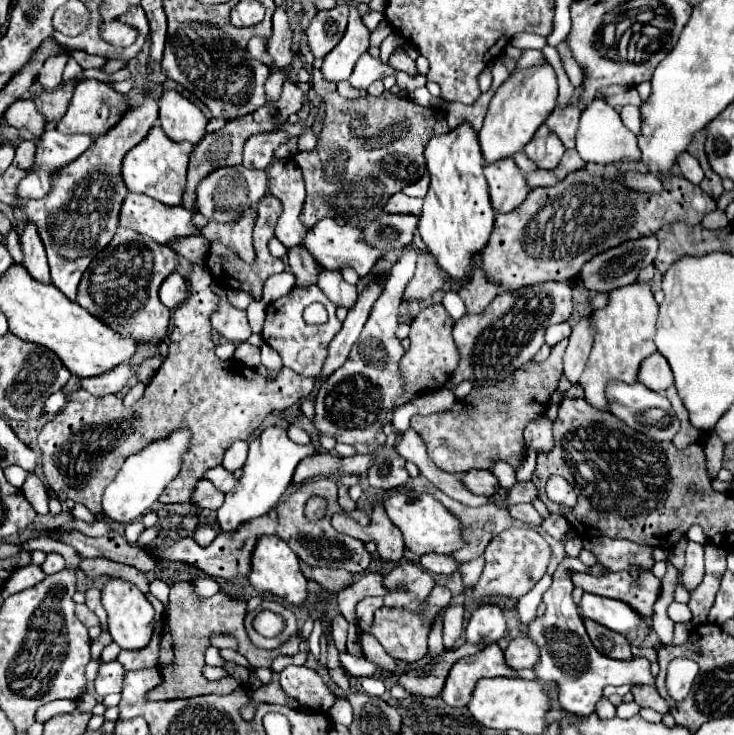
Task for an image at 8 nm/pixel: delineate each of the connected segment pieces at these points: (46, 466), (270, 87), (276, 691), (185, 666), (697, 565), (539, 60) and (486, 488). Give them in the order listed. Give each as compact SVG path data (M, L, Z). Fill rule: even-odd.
M193 264L187 276L191 296L183 306L173 310L169 356L135 406L123 408L117 396L95 398L79 388L67 398L65 408L43 426L39 432L41 466L59 500L69 498L85 504L93 514L101 514L103 490L113 482L125 458L139 452L147 442L165 438L175 428L189 426L193 440L189 454L185 454L183 470L159 496L163 504L189 502L195 484L211 466L221 464L231 442L247 440L269 412L285 410L313 392L315 380L295 374L291 368L283 368L277 378L267 380L243 364L239 364L239 370L235 362L221 364L211 338L211 312L219 310L221 298L213 294L211 280L211 274L203 266ZM113 424L127 424L127 428L111 428Z
M273 70L273 72L271 72L271 76L269 76L267 82L265 82L265 92L267 92L267 100L269 100L269 102L273 102L273 100L279 98L281 84L283 84L285 78L287 78L287 74L285 74L283 70Z
M273 678L269 684L261 684L261 688L257 688L253 692L253 700L255 702L271 702L271 704L283 704L283 706L299 706L299 702L291 696L285 694L285 690L281 688L279 680Z
M175 582L169 592L169 606L163 612L163 638L159 646L159 672L161 684L145 694L147 700L163 700L163 698L189 698L199 694L227 694L235 690L240 683L233 676L225 676L221 680L207 680L203 676L205 668L205 650L211 646L213 634L229 634L239 644L239 654L243 654L251 666L271 666L273 658L279 654L297 654L301 638L291 638L283 646L275 650L257 648L243 628L245 616L245 600L231 598L229 594L215 594L211 598L203 598L193 592L191 582Z
M689 542L685 558L687 562L685 572L681 574L681 582L687 590L693 590L703 580L703 546L697 542Z
M525 50L523 56L517 60L513 72L517 72L517 70L527 70L527 68L531 68L531 66L541 66L541 64L545 64L545 62L547 62L547 60L545 60L545 56L543 56L541 50Z
M469 470L469 472L463 472L463 476L459 478L471 492L483 494L483 496L491 496L497 486L497 478L489 470Z

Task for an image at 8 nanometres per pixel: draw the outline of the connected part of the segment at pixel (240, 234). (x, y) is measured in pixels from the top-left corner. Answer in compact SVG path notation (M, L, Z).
M251 208L247 210L247 214L243 214L243 218L239 218L239 222L235 224L217 224L217 222L209 222L201 234L209 240L209 242L219 242L225 248L237 252L237 256L241 260L245 260L247 264L255 262L255 248L253 248L253 240L251 240L251 232L253 232L253 224L255 224L255 214L257 210Z

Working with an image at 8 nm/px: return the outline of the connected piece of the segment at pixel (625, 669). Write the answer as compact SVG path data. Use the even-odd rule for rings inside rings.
M565 556L559 568L553 574L553 584L549 586L547 594L543 594L543 602L547 606L545 614L541 618L535 618L529 626L527 638L533 640L539 646L541 658L533 666L533 672L537 674L537 680L541 682L555 682L559 688L559 704L563 710L569 710L573 714L591 714L595 710L595 704L603 696L605 686L621 686L621 684L653 684L653 676L649 672L651 662L647 658L633 656L629 660L613 660L603 656L589 640L583 620L577 612L577 606L571 600L573 584L567 576L567 570L571 572L585 572L593 576L605 576L609 570L603 568L603 564L595 564L593 568L583 566L579 558Z

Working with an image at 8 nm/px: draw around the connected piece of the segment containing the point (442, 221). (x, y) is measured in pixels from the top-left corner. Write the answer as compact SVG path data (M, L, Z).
M461 122L455 130L433 136L425 146L425 160L431 184L419 218L419 234L439 266L459 284L471 268L471 256L485 248L495 220L477 132L469 122Z

